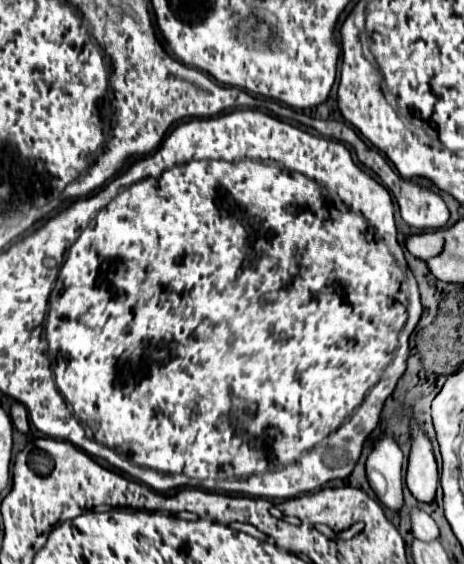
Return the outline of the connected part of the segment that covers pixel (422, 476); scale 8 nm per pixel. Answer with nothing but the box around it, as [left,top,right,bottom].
[406,424,438,504]

